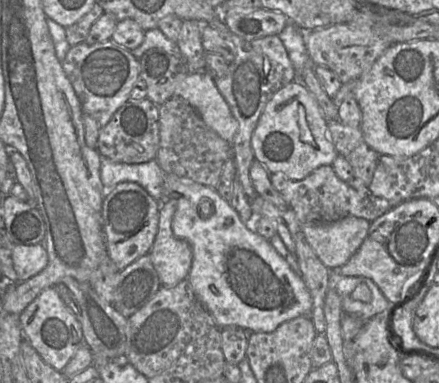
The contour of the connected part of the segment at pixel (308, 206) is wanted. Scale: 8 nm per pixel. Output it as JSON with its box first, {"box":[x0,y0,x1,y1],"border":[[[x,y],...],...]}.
{"box":[271,165,392,225],"border":[[[331,165],[318,167],[301,180],[292,180],[281,172],[272,173],[271,182],[302,225],[310,222],[333,222],[350,216],[372,222],[392,207],[389,201],[375,196],[368,186],[355,178],[349,181],[341,180]]]}

